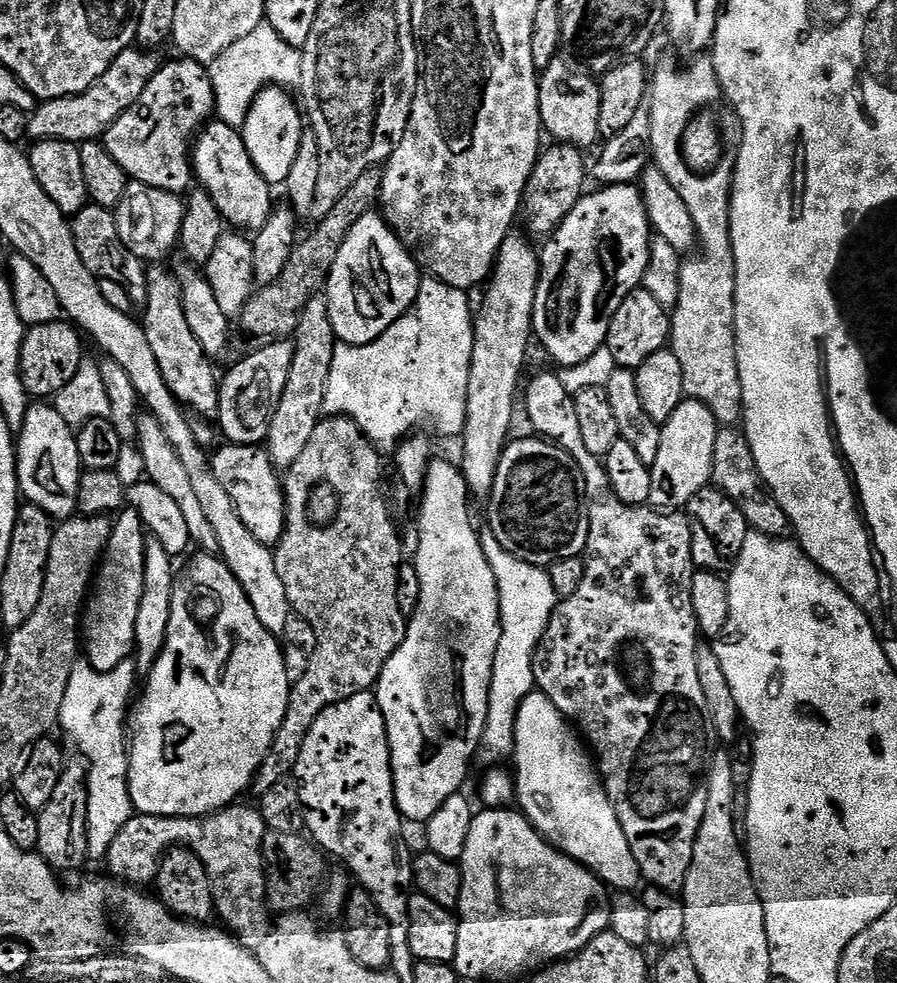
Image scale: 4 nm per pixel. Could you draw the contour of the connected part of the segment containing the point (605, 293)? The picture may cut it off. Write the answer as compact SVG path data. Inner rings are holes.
M609 184L607 186L597 187L597 189L597 192L589 191L580 197L580 200L574 206L574 210L570 210L570 214L561 222L560 227L552 233L550 239L545 243L549 244L545 248L542 248L540 252L540 281L538 282L538 290L536 291L532 331L538 344L540 340L541 346L561 364L561 369L564 370L586 362L599 348L605 347L608 331L610 330L610 322L614 318L618 306L622 306L625 298L643 285L644 275L646 274L648 263L652 257L654 233L652 223L648 220L648 211L644 205L644 194L640 191L639 187L636 184Z

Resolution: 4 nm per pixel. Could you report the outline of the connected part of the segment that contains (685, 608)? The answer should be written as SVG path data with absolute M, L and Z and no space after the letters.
M540 372L529 384L527 381L522 392L522 408L528 411L528 420L532 423L532 428L536 431L533 433L537 437L559 444L578 462L586 482L588 513L590 514L590 534L584 560L582 586L578 586L578 594L563 597L552 612L548 628L540 640L540 646L536 650L536 657L532 663L536 688L544 692L550 702L554 702L554 706L564 715L564 719L575 725L582 733L583 739L590 745L604 789L608 791L610 802L618 814L618 822L630 842L630 850L634 854L634 862L640 867L641 877L645 881L648 880L649 885L665 890L676 890L683 885L686 874L690 870L694 842L698 838L698 830L706 814L708 779L712 776L714 761L717 759L716 747L718 747L714 722L710 718L706 698L702 695L702 685L698 682L698 643L696 644L698 629L692 605L692 573L694 571L692 526L687 515L665 514L651 506L635 508L622 502L618 494L614 494L601 457L590 454L590 450L586 450L586 442L582 442L582 429L578 423L578 410L574 410L573 393L566 390L563 379L559 375L555 376L552 372Z

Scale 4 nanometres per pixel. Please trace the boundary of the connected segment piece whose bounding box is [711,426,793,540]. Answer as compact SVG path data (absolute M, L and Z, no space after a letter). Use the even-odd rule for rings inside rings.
M724 426L717 431L714 442L714 462L712 463L711 483L720 488L742 510L749 529L761 532L774 540L783 540L793 535L790 518L786 518L786 510L778 506L754 462L754 454L748 445L748 437L736 426Z

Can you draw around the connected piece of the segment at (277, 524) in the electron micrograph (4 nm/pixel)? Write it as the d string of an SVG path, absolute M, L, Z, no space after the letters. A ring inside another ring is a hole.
M229 443L223 447L217 447L210 456L214 478L218 478L226 494L230 494L242 522L246 522L246 530L250 530L258 542L269 546L279 544L284 532L284 490L276 465L263 447Z

